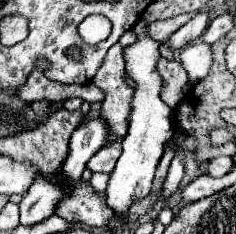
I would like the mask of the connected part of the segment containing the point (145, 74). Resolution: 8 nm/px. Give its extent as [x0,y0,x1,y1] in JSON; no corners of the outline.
[105,19,173,215]

